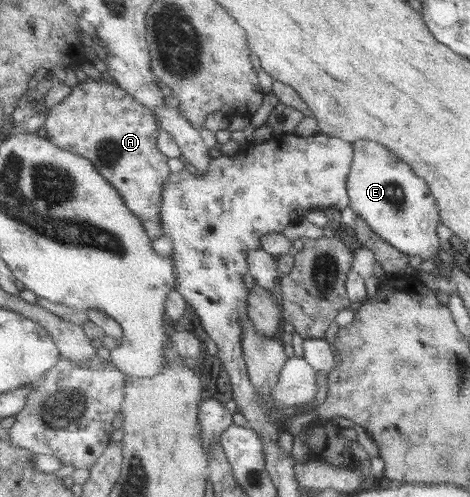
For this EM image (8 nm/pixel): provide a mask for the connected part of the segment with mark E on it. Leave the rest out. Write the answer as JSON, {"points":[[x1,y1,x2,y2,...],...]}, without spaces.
{"points":[[363,139,355,142,354,147,356,150,354,165,348,178,351,207,373,227,377,234,386,238,391,245,402,252,409,256,420,256,423,260,434,258,439,252,439,238,437,238,439,216,437,216,436,198,431,194,430,183,415,174,411,163,401,160,395,152,391,152,381,142]]}

